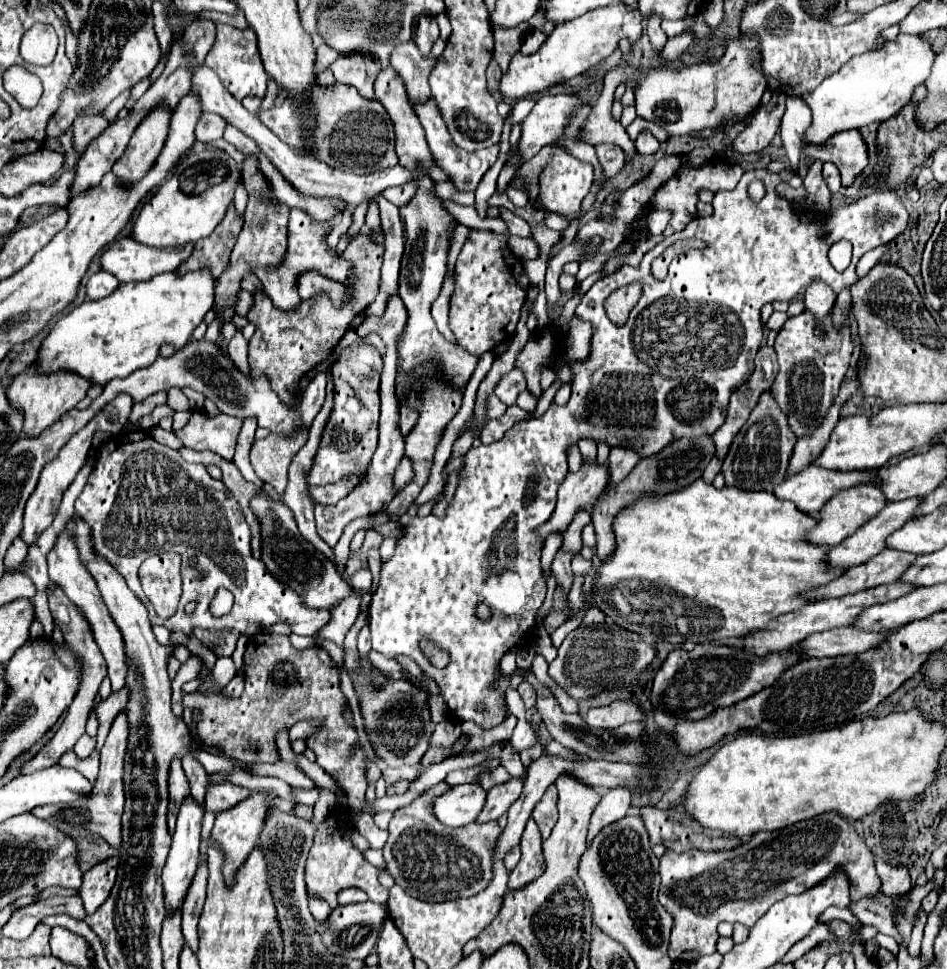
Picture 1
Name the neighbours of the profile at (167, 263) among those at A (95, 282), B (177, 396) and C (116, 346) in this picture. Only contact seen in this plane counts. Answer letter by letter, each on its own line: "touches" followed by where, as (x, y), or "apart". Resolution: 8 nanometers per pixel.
A: touches (111, 275)
B: apart
C: touches (147, 279)

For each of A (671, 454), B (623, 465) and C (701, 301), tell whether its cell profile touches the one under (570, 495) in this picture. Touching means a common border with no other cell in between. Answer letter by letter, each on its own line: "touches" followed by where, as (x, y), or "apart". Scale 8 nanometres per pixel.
A: touches (597, 497)
B: touches (609, 472)
C: touches (552, 512)

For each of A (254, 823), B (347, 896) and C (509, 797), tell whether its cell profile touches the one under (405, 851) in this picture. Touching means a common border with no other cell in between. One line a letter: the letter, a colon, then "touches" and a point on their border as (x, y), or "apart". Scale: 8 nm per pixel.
A: apart
B: apart
C: touches (484, 822)

